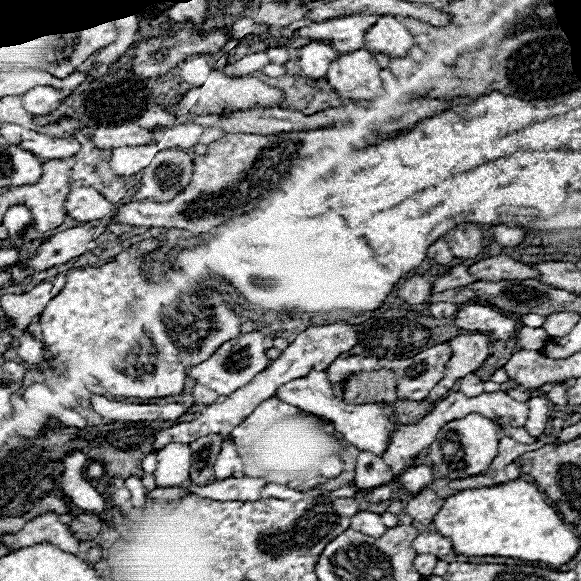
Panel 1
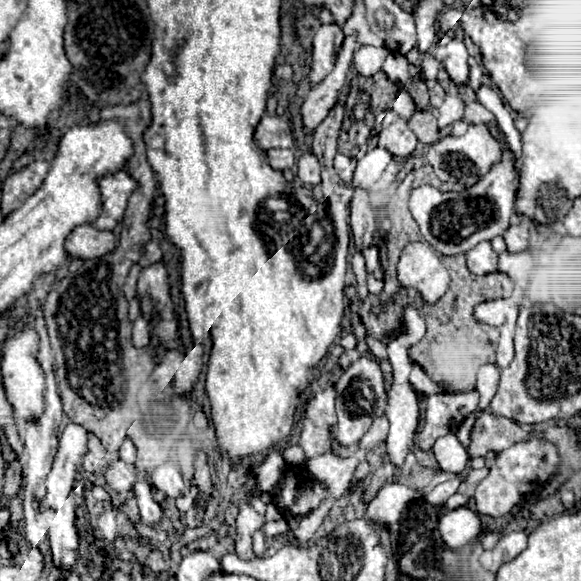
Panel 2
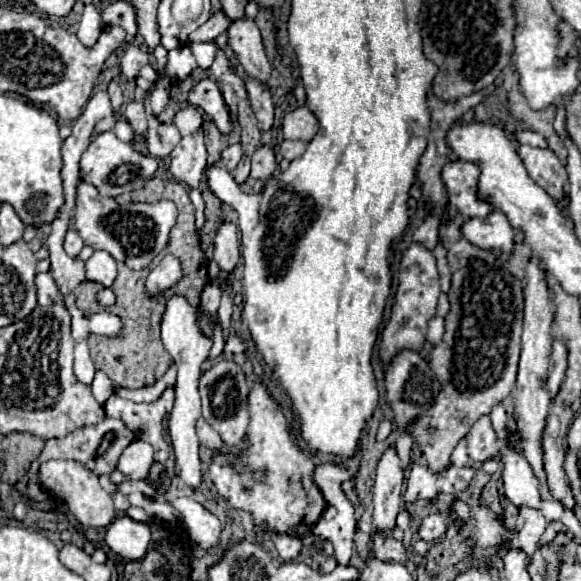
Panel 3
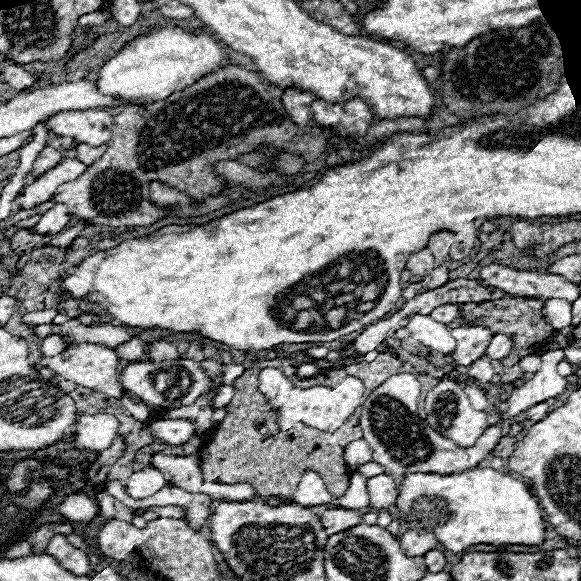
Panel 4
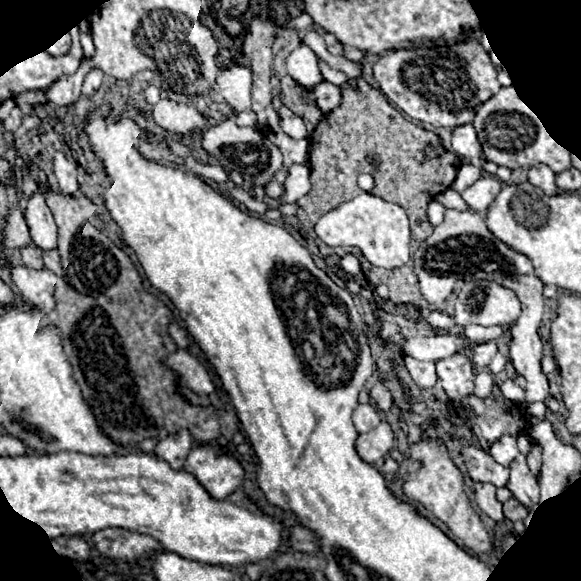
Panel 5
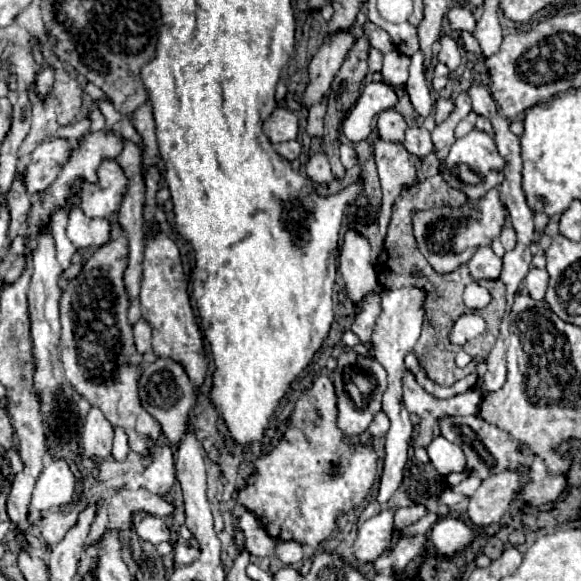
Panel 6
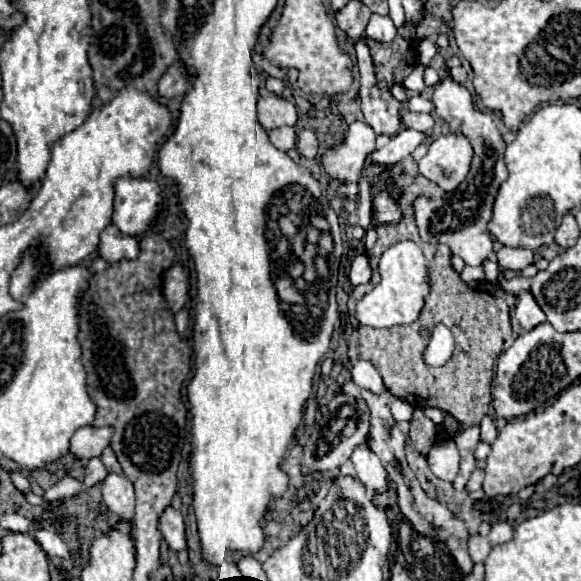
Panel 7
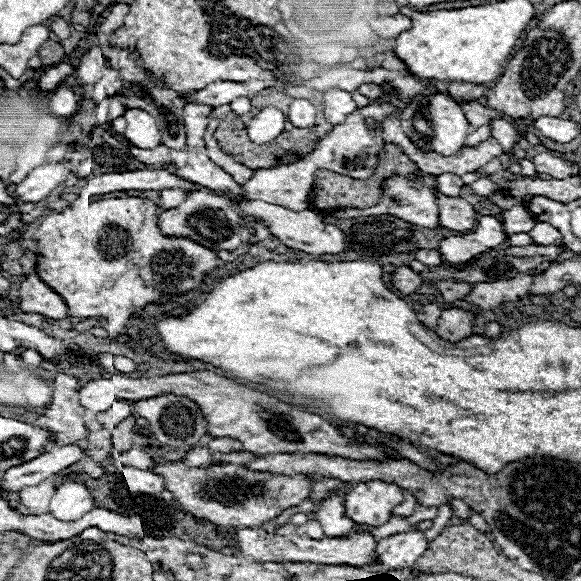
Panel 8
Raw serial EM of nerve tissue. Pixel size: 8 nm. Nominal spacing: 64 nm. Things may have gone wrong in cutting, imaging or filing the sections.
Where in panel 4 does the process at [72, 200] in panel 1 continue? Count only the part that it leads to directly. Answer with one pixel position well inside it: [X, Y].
[52, 221]

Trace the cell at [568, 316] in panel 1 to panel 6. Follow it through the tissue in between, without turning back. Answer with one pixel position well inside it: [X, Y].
[380, 40]

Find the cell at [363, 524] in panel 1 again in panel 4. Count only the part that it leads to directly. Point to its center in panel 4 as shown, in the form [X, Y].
[335, 519]

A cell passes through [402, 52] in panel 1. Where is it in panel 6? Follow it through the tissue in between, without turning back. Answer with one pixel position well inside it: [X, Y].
[42, 169]

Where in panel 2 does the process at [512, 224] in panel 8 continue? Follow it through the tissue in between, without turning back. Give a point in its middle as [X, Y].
[397, 69]

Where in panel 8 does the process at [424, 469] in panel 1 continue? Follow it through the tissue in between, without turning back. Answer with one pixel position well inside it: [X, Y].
[373, 90]

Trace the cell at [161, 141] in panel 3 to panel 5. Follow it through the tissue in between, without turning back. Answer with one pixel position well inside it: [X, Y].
[482, 353]

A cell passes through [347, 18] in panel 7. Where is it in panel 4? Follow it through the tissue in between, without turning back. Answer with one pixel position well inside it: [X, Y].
[496, 275]

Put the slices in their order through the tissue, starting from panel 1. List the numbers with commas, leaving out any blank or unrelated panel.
1, 8, 6, 3, 2, 4, 5, 7

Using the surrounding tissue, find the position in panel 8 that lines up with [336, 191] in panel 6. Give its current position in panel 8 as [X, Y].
[393, 265]

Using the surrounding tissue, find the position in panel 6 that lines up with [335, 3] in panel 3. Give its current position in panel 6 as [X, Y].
[245, 3]

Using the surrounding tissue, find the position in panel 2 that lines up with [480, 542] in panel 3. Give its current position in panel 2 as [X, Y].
[108, 532]

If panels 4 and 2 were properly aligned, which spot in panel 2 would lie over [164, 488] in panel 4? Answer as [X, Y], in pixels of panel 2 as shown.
[457, 439]

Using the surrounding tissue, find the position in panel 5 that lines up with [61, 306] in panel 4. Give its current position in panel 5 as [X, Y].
[131, 130]

